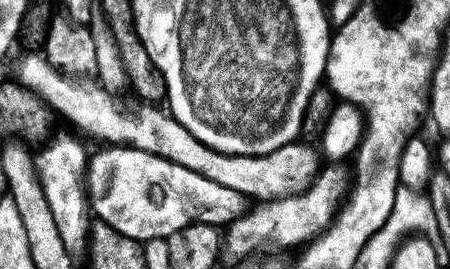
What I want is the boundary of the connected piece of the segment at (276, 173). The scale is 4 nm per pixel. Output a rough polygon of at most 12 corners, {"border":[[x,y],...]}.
{"border":[[107,85],[81,135],[157,154],[249,199],[294,194],[318,174],[293,144],[247,158],[199,142],[155,105],[123,110]]}

